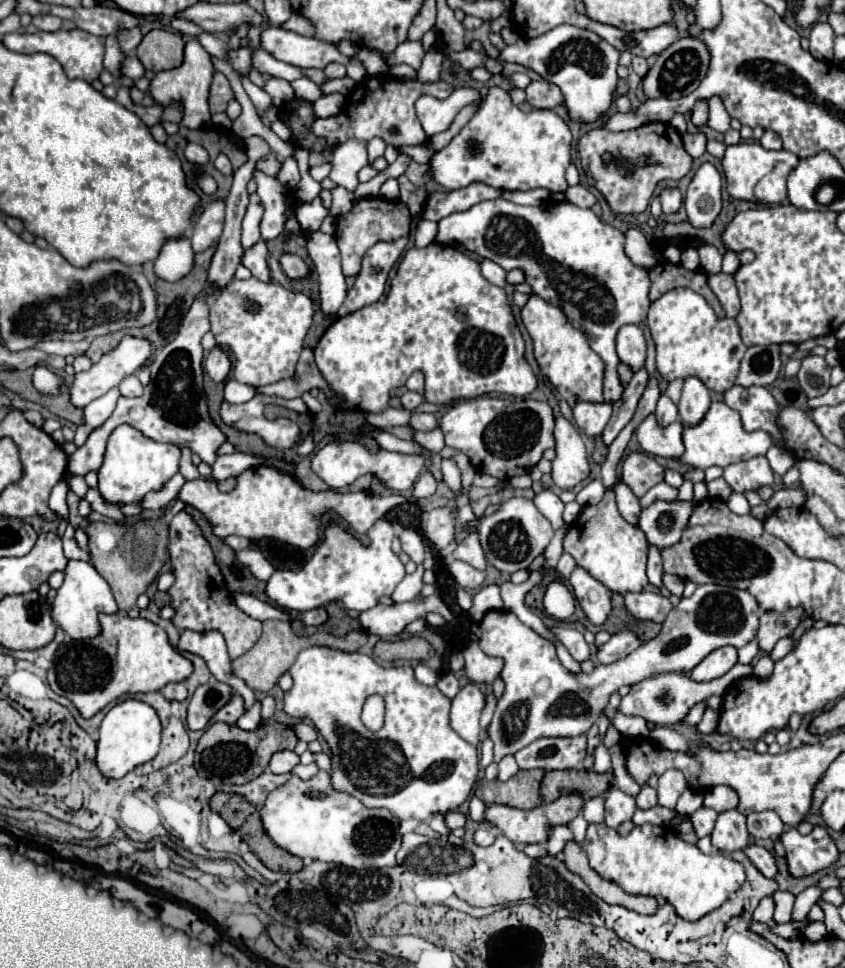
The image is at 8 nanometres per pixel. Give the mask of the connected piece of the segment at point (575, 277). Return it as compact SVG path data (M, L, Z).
M504 198L498 200L486 200L480 204L474 204L470 210L454 212L438 222L440 232L436 236L436 242L440 244L464 244L466 250L476 252L482 258L488 258L496 264L500 264L504 270L520 268L526 274L526 282L532 286L534 294L538 294L542 300L552 302L558 306L568 322L582 330L590 342L590 348L604 360L606 372L604 372L604 400L616 402L624 388L620 384L616 366L620 364L614 348L614 340L618 330L624 324L640 324L646 320L646 312L650 308L648 292L650 292L650 276L648 270L642 266L632 264L632 260L624 254L624 234L604 222L592 212L578 208L570 202L554 202L546 200L540 206L520 206L514 202L508 202Z

